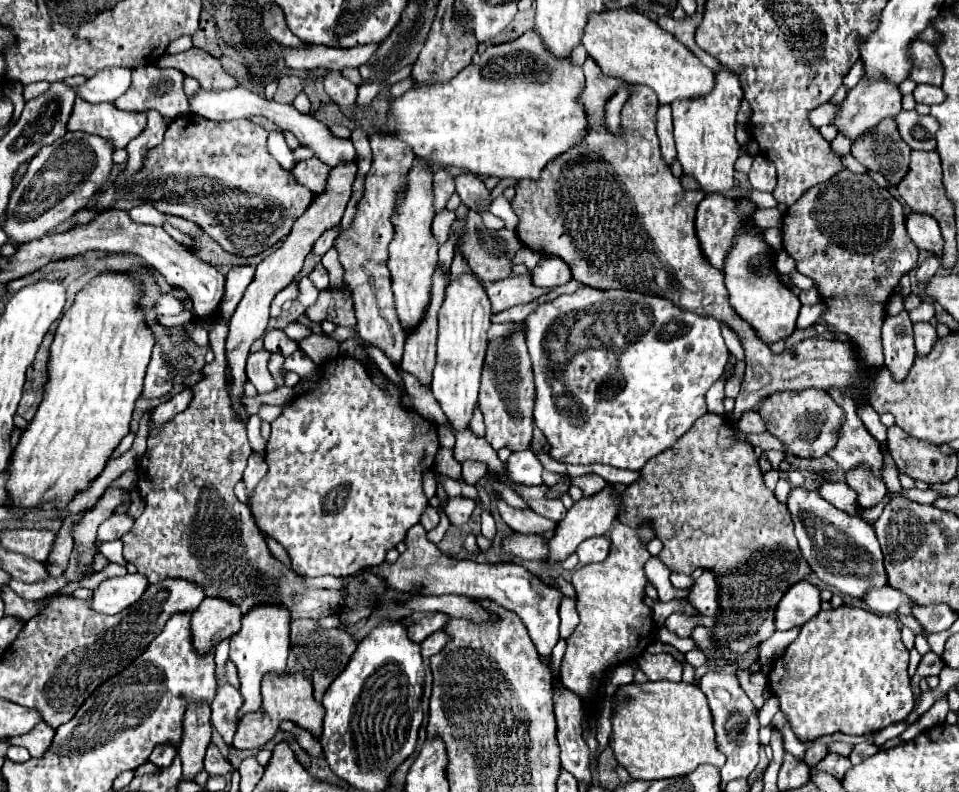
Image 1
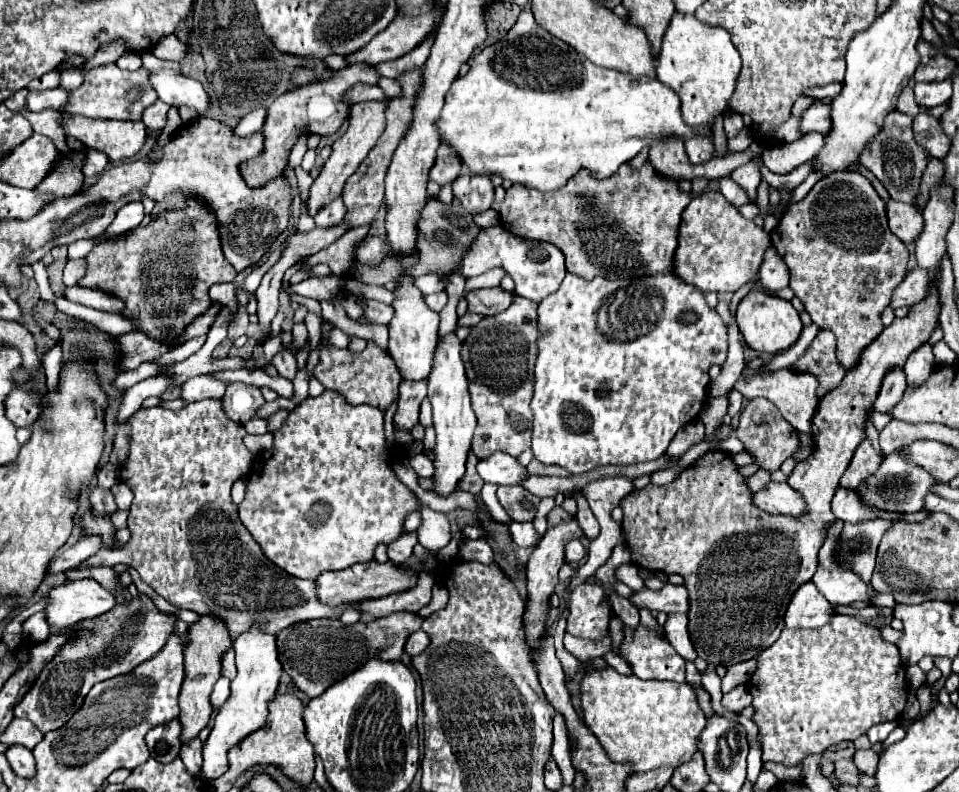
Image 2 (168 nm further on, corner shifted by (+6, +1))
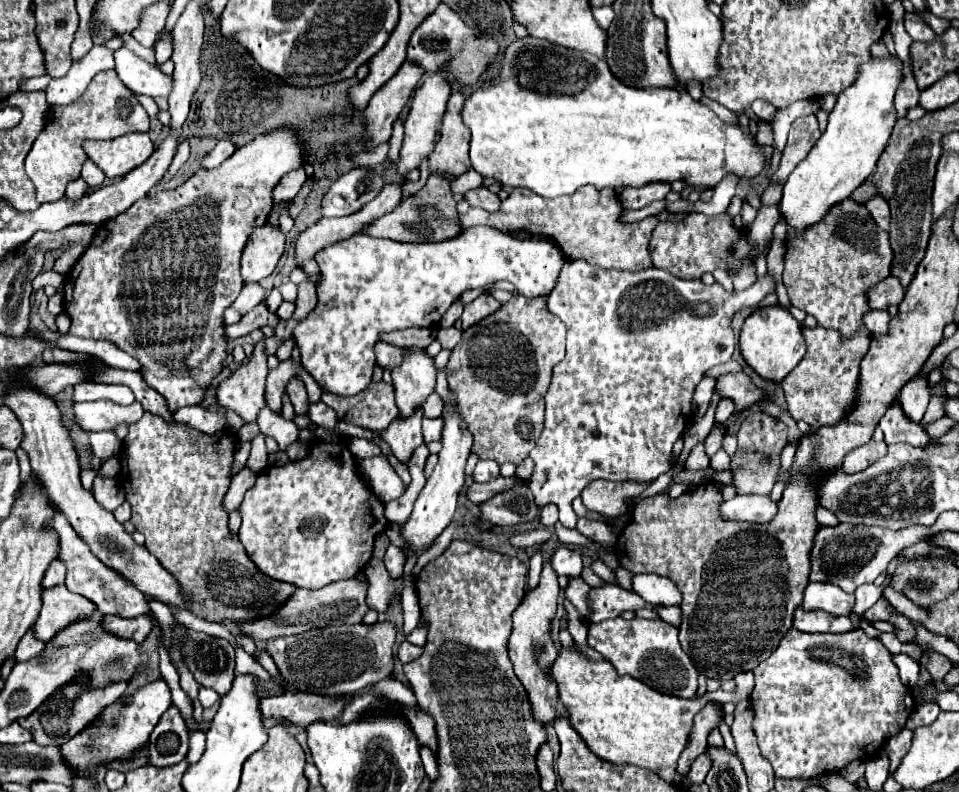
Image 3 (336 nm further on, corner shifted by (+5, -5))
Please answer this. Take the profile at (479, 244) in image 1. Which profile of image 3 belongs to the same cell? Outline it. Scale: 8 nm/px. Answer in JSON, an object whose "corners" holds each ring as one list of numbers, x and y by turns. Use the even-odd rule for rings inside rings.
{"corners":[[431,174,427,184,415,194,403,200,393,212,369,222,361,232,373,238,389,238,395,242,439,242,449,240,451,236,457,236,461,232,459,224,455,224,457,216,457,202,451,192,449,180]]}

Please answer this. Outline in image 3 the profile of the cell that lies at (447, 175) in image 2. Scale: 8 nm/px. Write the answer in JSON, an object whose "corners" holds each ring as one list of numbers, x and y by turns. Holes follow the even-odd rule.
{"corners":[[461,92,453,94,447,102,439,140,435,142,433,152,429,154,431,172,437,176,445,176,445,174,461,176,463,172,471,168,471,162,469,162,471,132,463,124,463,118,461,118,463,102,465,98]]}

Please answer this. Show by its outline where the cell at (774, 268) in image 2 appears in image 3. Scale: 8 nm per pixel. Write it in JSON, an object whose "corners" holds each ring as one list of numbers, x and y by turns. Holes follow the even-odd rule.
{"corners":[[567,260,559,272,559,280,555,284,555,288,551,290,549,294,549,312,555,314,557,318,561,318,561,322,567,326,567,354,565,358,553,368,553,380,551,380,551,386,549,386,549,392,545,394,545,404,547,404,547,410,545,410,545,428,543,428,543,434,539,436,535,448,531,450,531,460,535,462,535,468,533,468,533,474,529,478,529,488,535,496,535,504,539,508,543,508,545,504,557,504,559,508,559,522,565,526,565,528,575,528,577,524,577,516,571,508,571,500,575,496,579,496,583,492,585,486,589,486,593,480,613,480,613,482,627,482,627,480,633,480,633,482,653,482,657,480,657,476,673,470,673,444,677,442,677,438,683,434,685,426,689,424,689,418,687,418,687,412,685,408,691,408,693,406,693,384,697,386,699,380,703,378,703,374,717,366,717,364,723,364,731,358,733,350,735,350,735,338,733,338,733,328,731,328,731,320,733,316,743,310,745,306,753,306,757,304,759,300,763,300,769,292,775,290,775,282,771,276,765,276,765,278,759,278,751,288,745,288,745,290,733,290,733,292,727,292,719,282,711,284,711,286,705,286,701,280,681,280,677,276,673,276,671,272,667,270,659,270,659,268,647,268,647,270,639,270,639,272,627,272,627,270,605,270,605,268,595,268,583,260],[747,300,747,302,745,302],[643,376,649,376,649,380,641,380]]}

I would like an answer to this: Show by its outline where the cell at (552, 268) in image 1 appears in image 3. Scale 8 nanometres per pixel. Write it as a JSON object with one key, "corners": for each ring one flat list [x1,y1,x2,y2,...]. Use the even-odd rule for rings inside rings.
{"corners":[[471,226,455,238,435,244,403,244,387,238,383,240,371,238,367,234,355,234,343,242,335,242,319,250,315,260,321,270,321,280,317,284,317,304,307,314,307,318,295,326,293,338,299,346,303,368,313,376,323,392,355,396,371,384,373,368,377,366,375,344,381,340,381,334,403,328,439,328,441,318,463,292,497,280,513,282,519,294,527,298,547,296,551,288,555,288,555,280,565,256,555,240,547,236,537,234,527,240,517,240,511,234,495,232,493,228]]}

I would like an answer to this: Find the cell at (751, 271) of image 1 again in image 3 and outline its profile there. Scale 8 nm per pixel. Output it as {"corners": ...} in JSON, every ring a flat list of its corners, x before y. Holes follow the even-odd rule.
{"corners":[[769,306,769,316,763,318,761,312,753,312,741,330,739,348,745,362,765,380,783,382,783,378,799,364,805,356,805,340,799,322,781,306]]}

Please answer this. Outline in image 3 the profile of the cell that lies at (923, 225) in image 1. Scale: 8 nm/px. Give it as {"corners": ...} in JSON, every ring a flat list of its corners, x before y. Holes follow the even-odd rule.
{"corners":[[875,194,873,198,869,198,865,202,865,208,873,216,873,220,877,222,877,226,881,226,883,230,889,230,889,206,887,206,887,202,879,194]]}

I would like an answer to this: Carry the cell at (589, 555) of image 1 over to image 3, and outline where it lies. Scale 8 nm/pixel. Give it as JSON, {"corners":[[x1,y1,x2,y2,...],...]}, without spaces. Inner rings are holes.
{"corners":[[567,546,557,548,557,550,551,554,549,562,551,562,551,566,553,566,553,570,555,570,557,574,565,574,565,576,579,576,579,574,581,574,581,568,583,568,581,556,579,556,577,552,569,550]]}

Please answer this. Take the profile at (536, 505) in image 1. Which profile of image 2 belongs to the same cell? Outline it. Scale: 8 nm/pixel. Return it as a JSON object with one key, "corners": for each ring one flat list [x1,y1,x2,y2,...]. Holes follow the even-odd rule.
{"corners":[[502,486,498,488,498,500,508,512,508,516,516,522,534,520,540,498,524,490,522,486]]}

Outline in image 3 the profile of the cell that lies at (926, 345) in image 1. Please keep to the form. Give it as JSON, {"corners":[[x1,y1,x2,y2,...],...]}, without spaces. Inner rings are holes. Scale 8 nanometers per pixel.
{"corners":[[915,376,911,382,907,382,901,388,901,394,899,394,903,414,909,420,913,420,915,424,921,422,921,418,927,410,927,404,929,404,929,388,927,386,929,386,927,376]]}

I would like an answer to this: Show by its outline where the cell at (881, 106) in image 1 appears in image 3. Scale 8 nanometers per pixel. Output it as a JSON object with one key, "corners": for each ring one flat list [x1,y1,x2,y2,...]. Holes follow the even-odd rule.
{"corners":[[815,116,797,118,791,124,789,140,787,140,787,146,783,150,781,164,775,170,775,174,771,176,771,182,773,184,785,184,789,174,793,172,793,168,809,154,809,150,819,140,819,136,821,136,821,130,819,130,819,124,817,124]]}

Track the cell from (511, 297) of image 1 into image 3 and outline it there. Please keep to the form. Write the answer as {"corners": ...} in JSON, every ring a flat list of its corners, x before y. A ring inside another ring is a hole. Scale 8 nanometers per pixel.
{"corners":[[491,294,479,296,479,298,473,300,471,304,467,304,465,310,463,310,463,316,461,316,461,320,463,320,463,330,469,328,469,326,473,326,475,322,479,322,481,318,485,318,487,314,495,312,499,306,501,306,501,304,499,304]]}

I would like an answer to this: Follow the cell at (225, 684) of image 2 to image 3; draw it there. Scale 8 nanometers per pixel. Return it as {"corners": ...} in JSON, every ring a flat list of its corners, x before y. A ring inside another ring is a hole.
{"corners":[[199,688,199,702,201,702,201,706,203,708,211,708,217,700,219,700,219,694,217,692,211,692,211,688]]}

